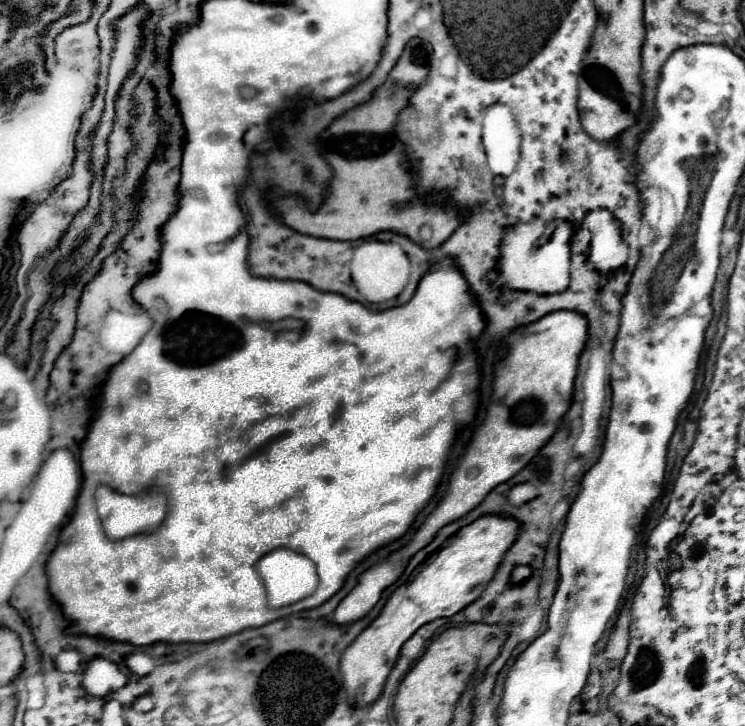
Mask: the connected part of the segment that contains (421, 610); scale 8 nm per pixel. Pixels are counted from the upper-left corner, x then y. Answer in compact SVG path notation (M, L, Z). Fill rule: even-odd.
M483 515L457 531L439 551L413 571L409 581L389 597L381 615L345 649L341 657L341 675L351 707L369 707L381 697L385 681L401 655L403 643L411 639L419 627L439 617L453 617L483 593L505 551L517 539L517 533L519 525L515 519Z

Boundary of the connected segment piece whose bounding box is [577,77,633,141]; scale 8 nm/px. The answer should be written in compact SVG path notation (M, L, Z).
M585 77L579 81L579 119L585 133L597 141L613 139L633 121L623 117L623 109L617 101L597 91Z

